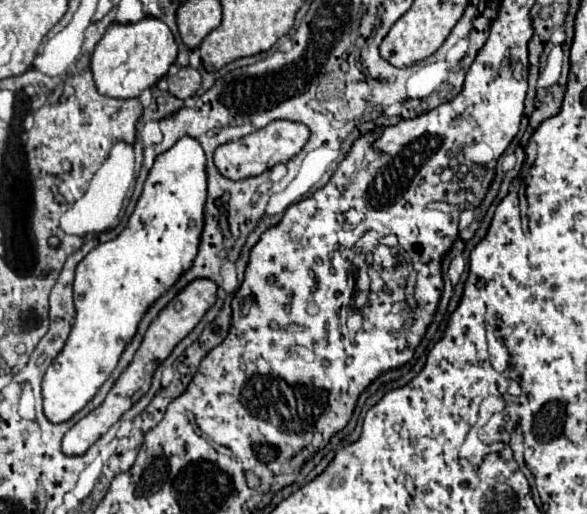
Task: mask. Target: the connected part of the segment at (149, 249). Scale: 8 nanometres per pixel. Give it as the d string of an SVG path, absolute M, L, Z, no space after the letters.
M183 137L155 159L125 229L79 261L73 283L75 323L63 351L43 377L43 413L51 423L71 419L95 397L145 311L191 267L203 231L205 199L205 153L199 141Z

